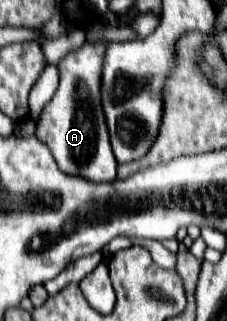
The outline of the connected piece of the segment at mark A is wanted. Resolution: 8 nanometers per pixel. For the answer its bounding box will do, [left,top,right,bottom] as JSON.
[37,43,117,183]

